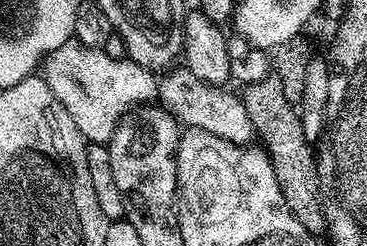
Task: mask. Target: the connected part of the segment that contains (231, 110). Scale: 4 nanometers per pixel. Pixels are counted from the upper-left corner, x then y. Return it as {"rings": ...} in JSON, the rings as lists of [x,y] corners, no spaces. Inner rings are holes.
{"rings":[[[187,67],[180,70],[169,71],[158,84],[158,96],[168,106],[172,115],[176,116],[188,128],[214,132],[216,136],[222,136],[224,140],[230,140],[239,146],[247,146],[253,141],[254,131],[250,112],[244,107],[245,99],[236,94],[223,94],[225,91],[217,86],[198,80],[194,72]]]}

